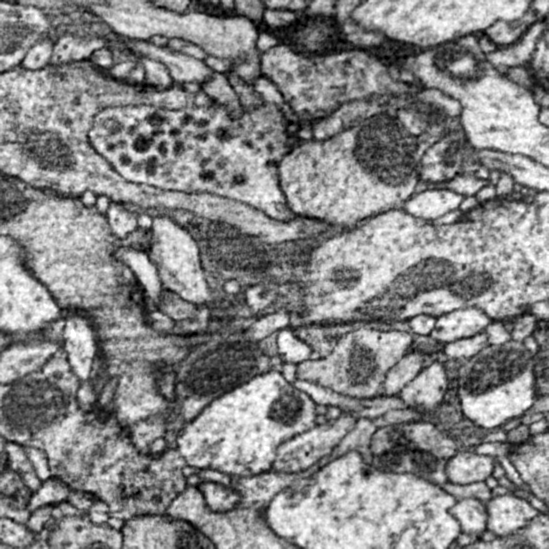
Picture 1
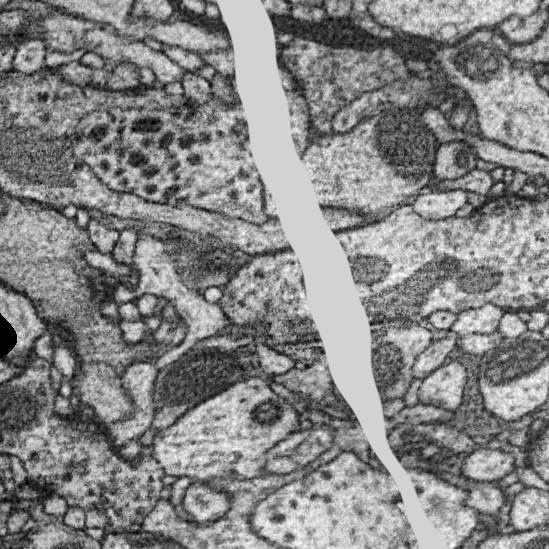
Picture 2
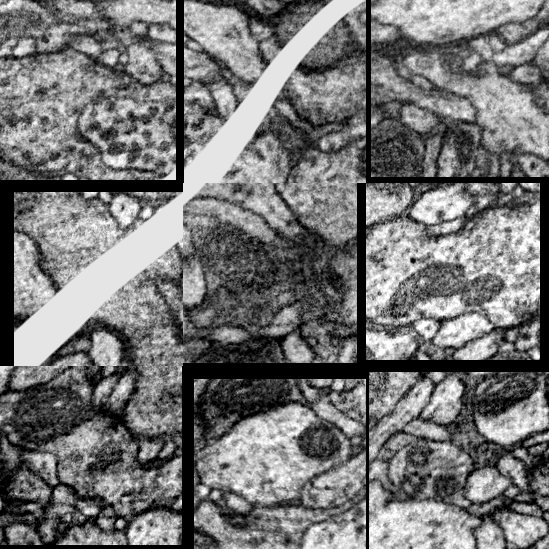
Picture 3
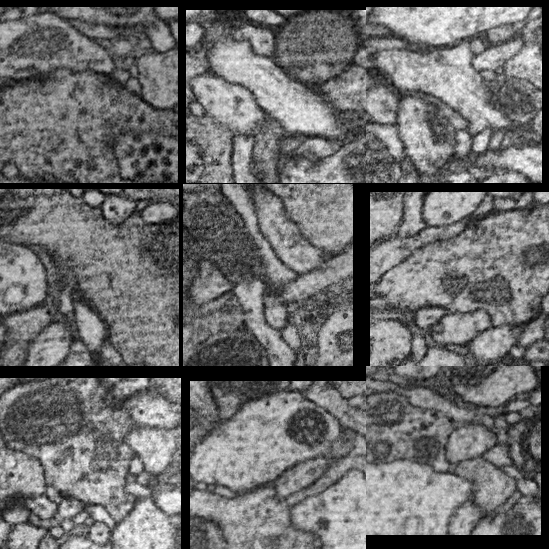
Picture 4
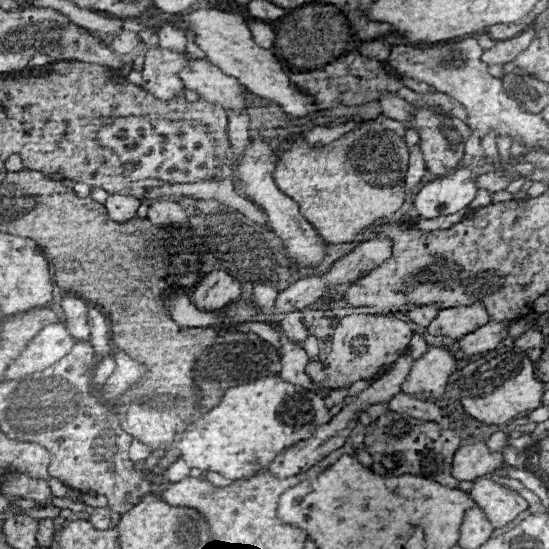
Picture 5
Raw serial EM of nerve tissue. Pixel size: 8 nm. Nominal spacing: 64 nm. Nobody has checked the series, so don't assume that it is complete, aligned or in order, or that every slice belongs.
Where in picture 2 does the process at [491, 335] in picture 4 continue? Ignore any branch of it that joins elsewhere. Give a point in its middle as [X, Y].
[476, 345]

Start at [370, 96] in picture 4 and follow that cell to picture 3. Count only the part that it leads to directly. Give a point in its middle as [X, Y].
[422, 120]

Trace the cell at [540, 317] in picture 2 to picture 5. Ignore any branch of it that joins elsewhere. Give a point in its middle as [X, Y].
[532, 338]

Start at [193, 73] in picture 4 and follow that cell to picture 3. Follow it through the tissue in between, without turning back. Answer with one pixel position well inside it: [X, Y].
[143, 65]

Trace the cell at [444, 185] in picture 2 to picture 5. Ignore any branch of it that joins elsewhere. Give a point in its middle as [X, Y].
[494, 182]

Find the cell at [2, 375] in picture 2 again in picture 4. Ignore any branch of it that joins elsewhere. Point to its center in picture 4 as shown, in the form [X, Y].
[49, 350]

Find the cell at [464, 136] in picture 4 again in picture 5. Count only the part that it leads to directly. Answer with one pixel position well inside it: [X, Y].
[474, 148]

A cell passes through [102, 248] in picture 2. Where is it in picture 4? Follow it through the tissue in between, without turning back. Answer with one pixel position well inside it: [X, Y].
[117, 210]

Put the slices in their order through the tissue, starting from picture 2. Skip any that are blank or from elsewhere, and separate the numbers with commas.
2, 1, 3, 5, 4

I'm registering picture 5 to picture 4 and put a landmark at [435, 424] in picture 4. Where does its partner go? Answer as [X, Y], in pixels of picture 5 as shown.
[443, 438]

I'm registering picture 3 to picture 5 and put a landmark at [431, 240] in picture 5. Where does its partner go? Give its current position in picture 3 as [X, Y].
[433, 246]

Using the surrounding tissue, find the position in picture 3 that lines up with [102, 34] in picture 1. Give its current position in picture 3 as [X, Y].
[88, 23]

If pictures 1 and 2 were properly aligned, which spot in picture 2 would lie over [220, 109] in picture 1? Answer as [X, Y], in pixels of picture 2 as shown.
[203, 115]

